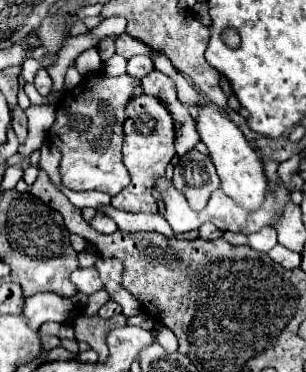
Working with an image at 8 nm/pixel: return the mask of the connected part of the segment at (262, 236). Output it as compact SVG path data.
M265 226L265 230L259 230L251 236L247 236L247 244L253 246L253 250L259 250L259 252L269 252L275 244L277 244L277 232L275 228L271 226Z

